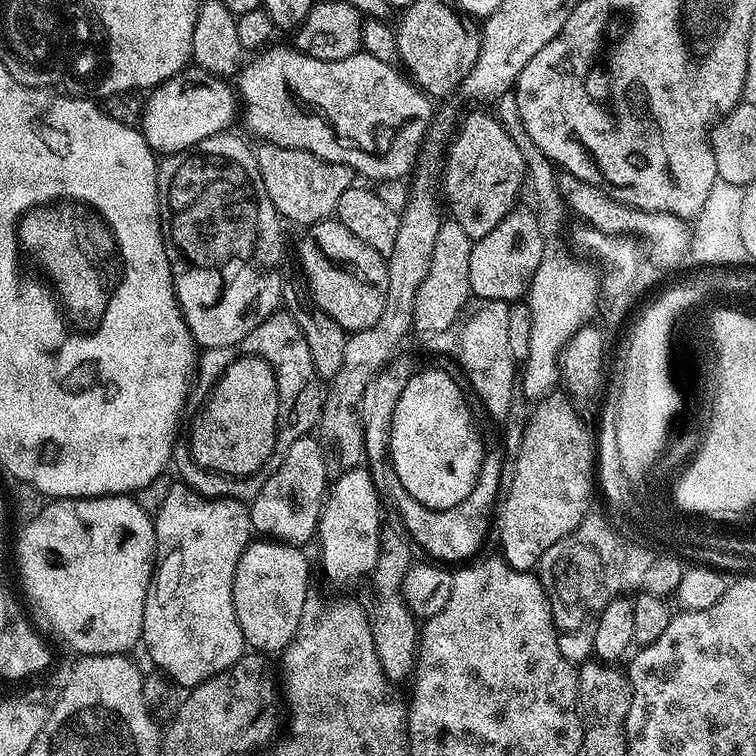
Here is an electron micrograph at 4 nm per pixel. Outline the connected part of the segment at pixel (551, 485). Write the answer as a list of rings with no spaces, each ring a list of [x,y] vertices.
[[[549,395],[539,401],[522,438],[514,482],[498,504],[494,532],[500,535],[504,563],[519,572],[532,572],[542,554],[589,515],[588,499],[594,492],[594,436],[584,429],[563,395]]]

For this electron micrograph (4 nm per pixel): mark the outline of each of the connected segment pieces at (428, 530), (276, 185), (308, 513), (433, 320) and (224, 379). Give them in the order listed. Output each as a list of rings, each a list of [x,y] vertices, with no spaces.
[[[489,449],[483,458],[482,466],[474,488],[456,506],[446,509],[435,509],[427,507],[418,502],[406,488],[396,490],[395,508],[400,518],[399,523],[404,528],[409,539],[415,547],[420,547],[428,552],[436,560],[443,563],[453,564],[471,559],[480,548],[487,532],[492,526],[492,517],[499,499],[500,472],[502,468],[502,454],[499,449]]]
[[[261,143],[255,149],[258,170],[262,174],[262,186],[276,208],[276,212],[285,221],[307,226],[320,220],[327,220],[338,206],[338,198],[353,187],[354,173],[344,164],[331,164],[320,160],[314,154],[297,148],[283,148],[277,144]]]
[[[315,435],[303,436],[290,450],[283,452],[276,473],[261,486],[260,493],[250,503],[253,529],[263,537],[304,546],[311,536],[313,539],[317,535],[320,512],[324,509],[324,497],[330,484],[330,465],[315,440]]]
[[[448,218],[441,223],[438,238],[434,238],[434,254],[430,254],[430,270],[426,270],[426,278],[422,278],[422,286],[418,286],[418,294],[414,298],[412,327],[445,329],[450,326],[449,320],[458,316],[458,310],[472,296],[470,254],[473,243],[456,220]]]
[[[241,355],[232,361],[223,372],[216,378],[215,384],[211,385],[208,401],[204,404],[204,409],[196,416],[196,421],[192,424],[192,437],[188,444],[192,447],[192,460],[200,468],[205,468],[208,472],[217,472],[220,476],[252,476],[271,456],[276,452],[276,427],[278,426],[278,410],[280,409],[280,399],[278,398],[278,382],[274,370],[260,356]]]

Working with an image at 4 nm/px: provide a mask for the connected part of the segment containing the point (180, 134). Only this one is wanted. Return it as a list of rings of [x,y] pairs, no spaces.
[[[195,66],[185,67],[184,71],[164,80],[147,93],[148,105],[144,108],[144,124],[142,131],[146,142],[152,151],[157,154],[171,154],[181,152],[198,142],[202,142],[211,136],[219,136],[232,119],[238,116],[238,96],[227,79],[216,76],[213,72],[203,72]]]

